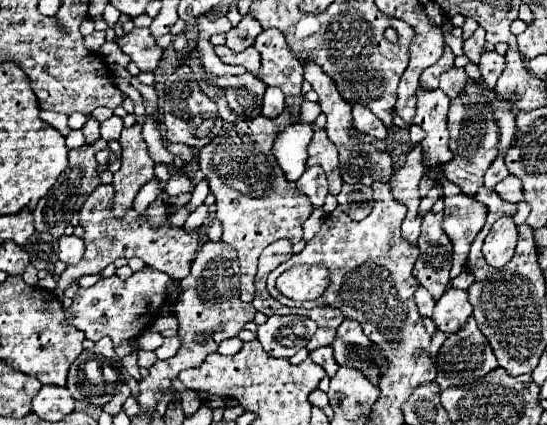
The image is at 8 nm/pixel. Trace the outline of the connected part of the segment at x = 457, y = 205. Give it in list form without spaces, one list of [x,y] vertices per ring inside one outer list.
[[[434,171],[434,173],[444,189],[444,205],[446,207],[444,207],[442,227],[454,245],[454,259],[452,259],[450,277],[456,277],[458,273],[464,271],[470,243],[474,241],[478,231],[484,227],[488,211],[486,211],[486,205],[464,195],[458,185],[446,181],[438,171]]]

